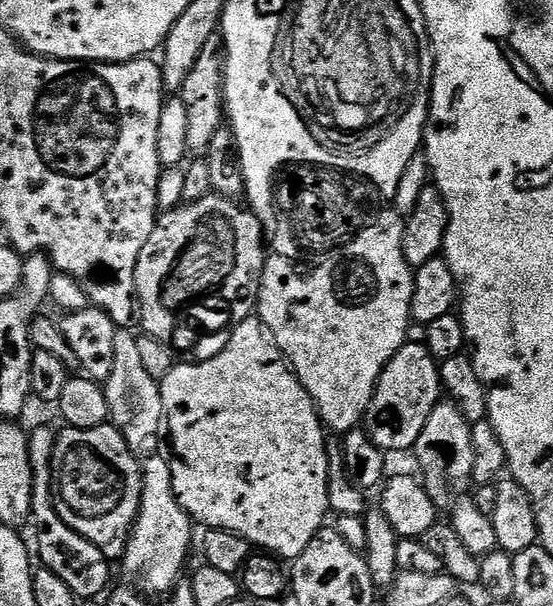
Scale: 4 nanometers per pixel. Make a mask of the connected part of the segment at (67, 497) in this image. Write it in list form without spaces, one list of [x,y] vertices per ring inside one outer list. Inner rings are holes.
[[[109,423],[99,425],[95,429],[62,430],[57,437],[51,460],[53,478],[51,490],[53,493],[53,508],[59,517],[75,533],[79,533],[91,545],[95,545],[110,561],[120,560],[125,554],[129,543],[129,532],[137,520],[137,510],[141,504],[141,464],[133,450],[127,445],[123,433]]]

